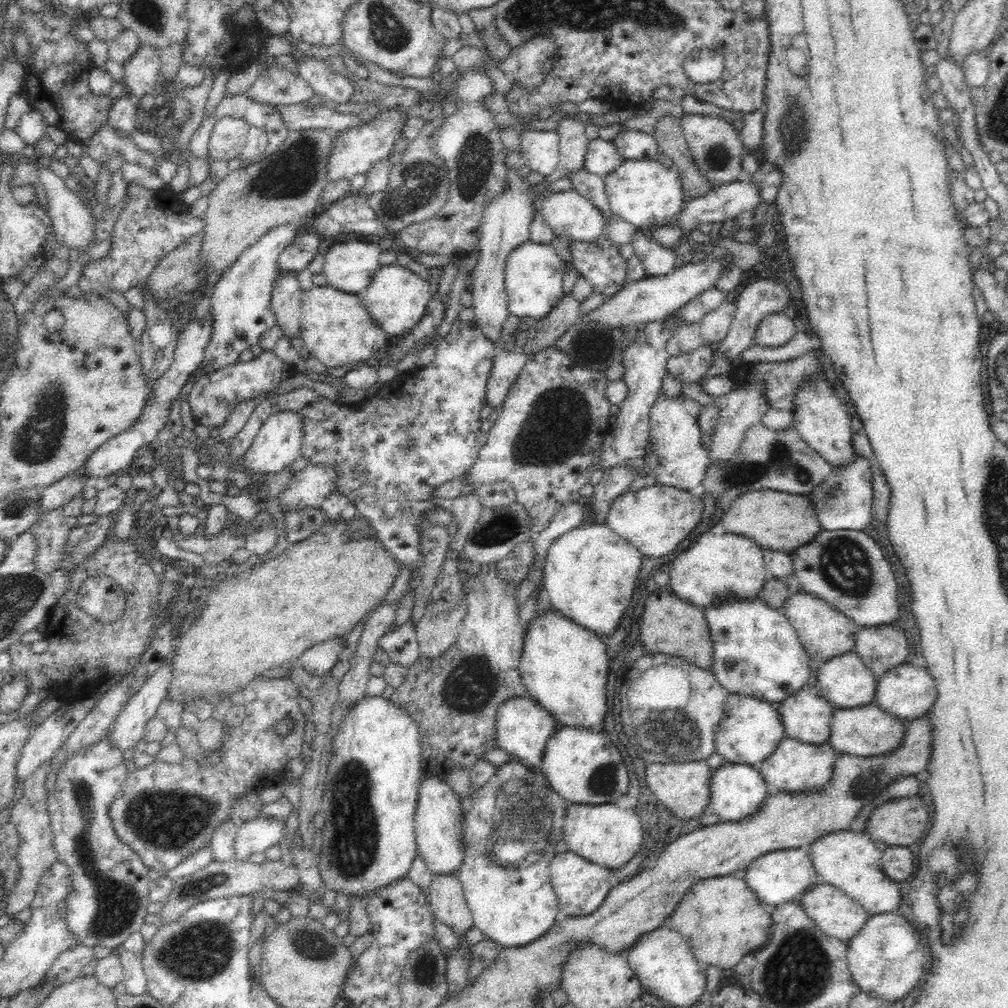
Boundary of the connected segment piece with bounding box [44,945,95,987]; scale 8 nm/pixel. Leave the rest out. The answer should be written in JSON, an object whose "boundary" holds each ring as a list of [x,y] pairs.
{"boundary":[[[74,945],[60,953],[45,974],[45,984],[56,987],[82,976],[82,969],[95,959],[92,949],[88,946]]]}

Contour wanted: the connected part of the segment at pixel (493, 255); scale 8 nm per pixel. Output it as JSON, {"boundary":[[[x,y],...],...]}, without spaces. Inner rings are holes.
{"boundary":[[[529,170],[514,172],[507,171],[508,186],[505,193],[496,197],[484,210],[483,218],[480,223],[480,238],[476,246],[480,252],[479,260],[473,270],[469,273],[468,289],[473,296],[474,320],[484,337],[493,343],[500,340],[502,325],[506,322],[510,314],[506,291],[504,290],[504,262],[506,256],[526,240],[530,240],[528,226],[535,212],[532,207],[534,191],[530,184],[526,184],[521,177],[526,175]]]}

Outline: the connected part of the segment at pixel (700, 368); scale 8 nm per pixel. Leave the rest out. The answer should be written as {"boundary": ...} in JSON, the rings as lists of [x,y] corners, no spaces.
{"boundary":[[[702,344],[692,352],[671,356],[667,360],[667,372],[687,382],[696,383],[701,380],[706,371],[712,366],[715,345]]]}

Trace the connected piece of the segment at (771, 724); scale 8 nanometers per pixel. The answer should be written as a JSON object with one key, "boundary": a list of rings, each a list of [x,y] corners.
{"boundary":[[[730,693],[724,702],[724,714],[714,736],[714,748],[727,762],[756,767],[772,754],[772,750],[776,750],[782,736],[785,736],[785,730],[776,711],[776,704],[756,697]]]}

